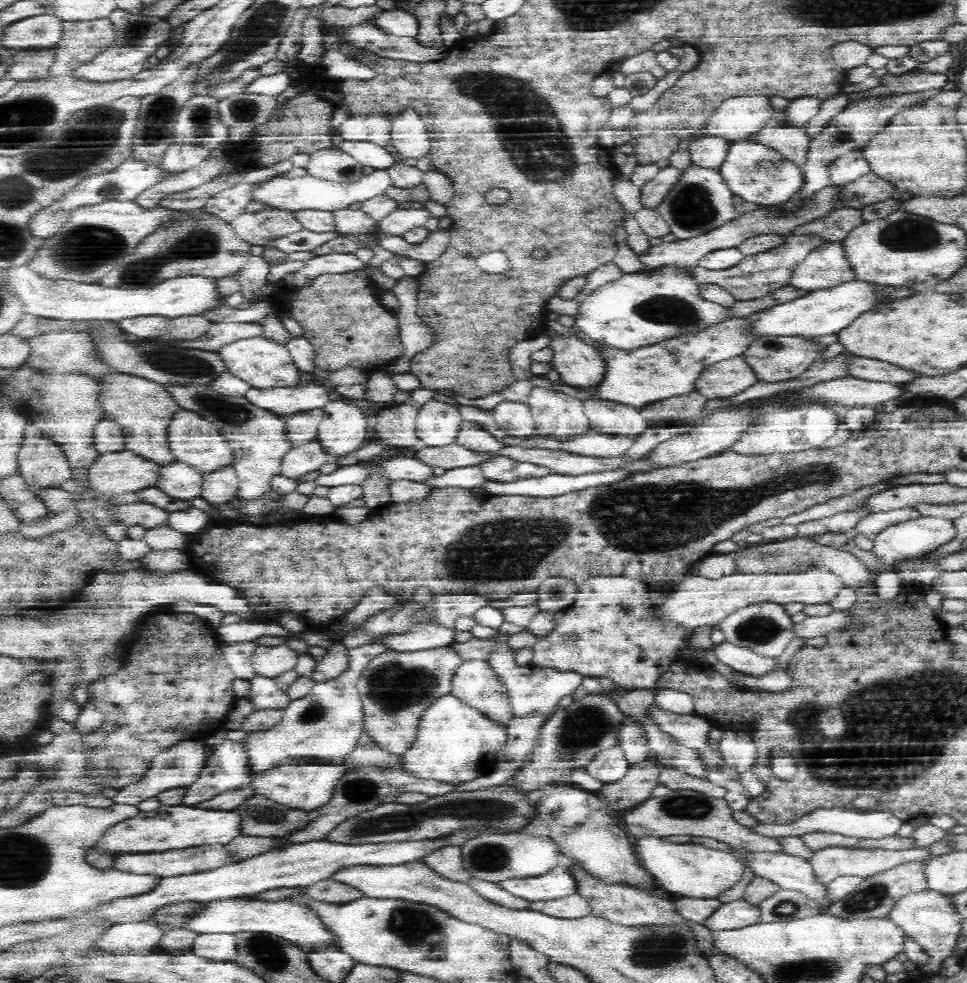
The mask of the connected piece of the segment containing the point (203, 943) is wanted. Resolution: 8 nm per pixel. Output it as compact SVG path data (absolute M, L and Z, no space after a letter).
M200 933L191 952L214 961L239 960L237 934Z

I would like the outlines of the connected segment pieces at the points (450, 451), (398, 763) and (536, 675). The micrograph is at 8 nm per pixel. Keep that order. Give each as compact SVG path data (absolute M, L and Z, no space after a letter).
M454 442L441 447L421 445L416 448L415 457L432 467L442 466L446 470L452 470L453 468L480 464L482 460L490 458L490 455L472 452Z
M366 731L363 732L362 738L352 756L348 756L350 762L358 765L375 765L386 769L398 769L405 770L402 759L398 756L392 755L390 752L385 752L380 749L380 746L376 744Z
M499 632L495 639L501 642L501 647L491 654L489 663L506 685L509 700L511 700L516 717L528 714L528 712L534 712L534 710L548 710L548 714L550 714L557 707L562 697L572 694L578 688L580 680L578 675L540 667L522 667L515 663L514 653L508 649L509 637Z

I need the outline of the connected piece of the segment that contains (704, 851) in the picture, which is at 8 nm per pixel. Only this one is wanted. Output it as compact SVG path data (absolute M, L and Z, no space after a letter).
M659 837L641 838L634 843L642 866L670 893L697 898L716 897L744 880L744 864L726 851L693 842L669 843Z

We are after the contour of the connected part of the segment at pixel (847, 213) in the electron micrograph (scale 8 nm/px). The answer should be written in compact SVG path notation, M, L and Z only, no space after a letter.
M846 207L835 210L826 218L820 219L815 223L798 227L793 234L804 234L804 232L817 232L824 238L834 242L841 242L849 232L864 223L862 213L857 208Z

